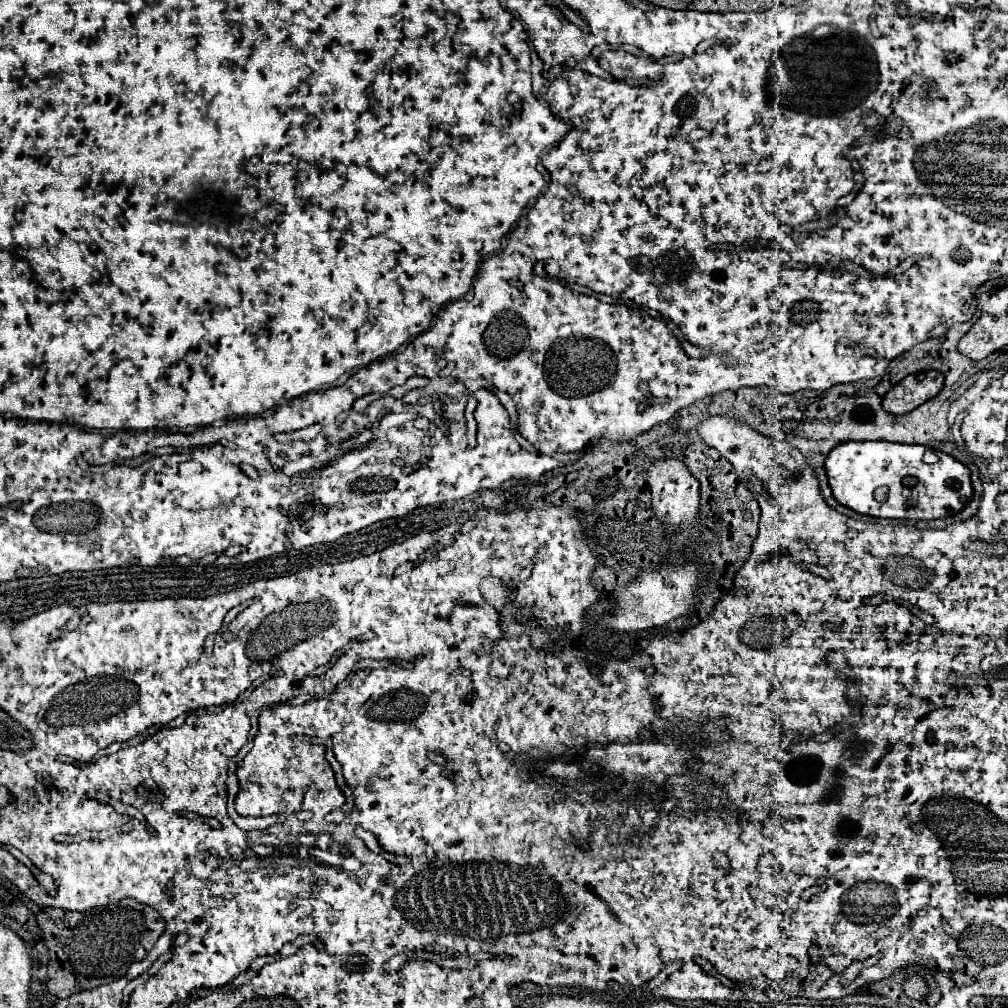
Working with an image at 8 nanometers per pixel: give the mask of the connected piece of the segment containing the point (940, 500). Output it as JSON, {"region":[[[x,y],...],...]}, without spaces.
{"region":[[[864,441],[864,443],[842,443],[834,447],[826,459],[828,481],[832,493],[838,503],[850,507],[860,515],[880,517],[880,519],[940,519],[956,515],[964,509],[968,499],[972,497],[972,481],[970,469],[956,461],[946,453],[938,453],[940,461],[934,465],[926,465],[922,461],[924,445],[902,445],[902,443],[886,443],[886,441]]]}

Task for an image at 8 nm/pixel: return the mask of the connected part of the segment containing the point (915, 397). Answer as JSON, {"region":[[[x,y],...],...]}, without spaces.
{"region":[[[940,371],[914,373],[914,375],[904,377],[884,395],[882,407],[894,415],[910,413],[918,405],[938,395],[942,387],[944,387],[944,375]]]}

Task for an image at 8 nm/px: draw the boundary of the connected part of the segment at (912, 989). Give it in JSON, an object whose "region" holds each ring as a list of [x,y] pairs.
{"region":[[[910,977],[906,983],[904,983],[904,991],[908,997],[912,999],[924,999],[928,995],[928,987],[924,983],[924,979],[920,977]]]}

